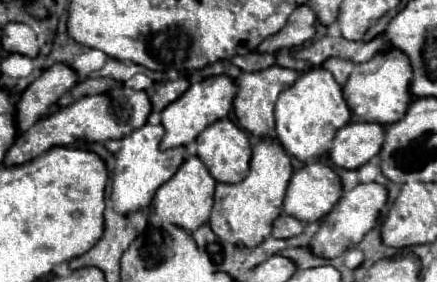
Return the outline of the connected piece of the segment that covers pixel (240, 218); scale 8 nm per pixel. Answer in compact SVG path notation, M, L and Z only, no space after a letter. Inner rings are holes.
M260 138L252 148L250 168L242 182L238 184L216 184L214 210L210 216L210 230L230 244L258 246L272 232L272 220L282 210L282 200L292 176L290 154L282 148L276 138Z

